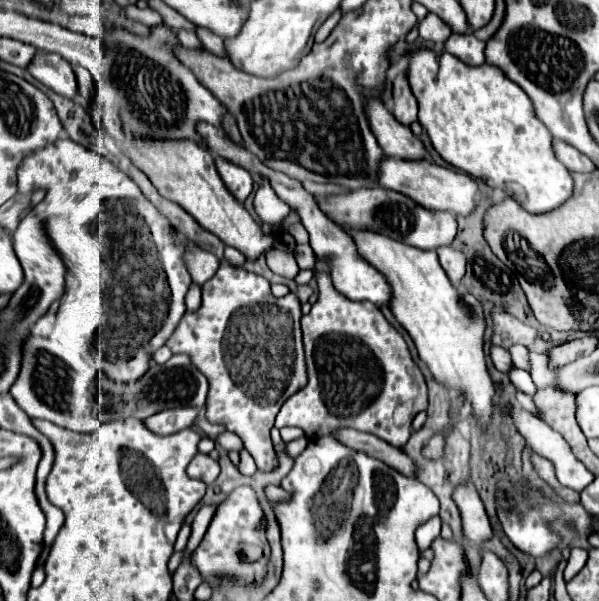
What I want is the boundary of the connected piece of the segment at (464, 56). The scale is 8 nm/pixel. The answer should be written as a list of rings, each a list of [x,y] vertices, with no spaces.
[[[452,34],[446,42],[446,50],[470,66],[482,66],[486,62],[484,48],[486,44],[478,40],[474,34],[468,34],[468,36]]]

